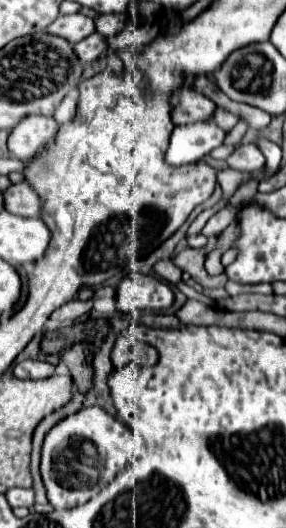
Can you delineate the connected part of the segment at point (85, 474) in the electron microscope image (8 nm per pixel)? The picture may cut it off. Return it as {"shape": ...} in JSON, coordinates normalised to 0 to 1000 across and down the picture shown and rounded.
{"shape":[[[304,771],[241,786],[164,820],[150,839],[143,900],[171,953],[192,964],[248,964],[304,953],[444,884],[444,873],[458,877],[458,866],[500,866],[500,854],[500,828],[353,771]]]}

